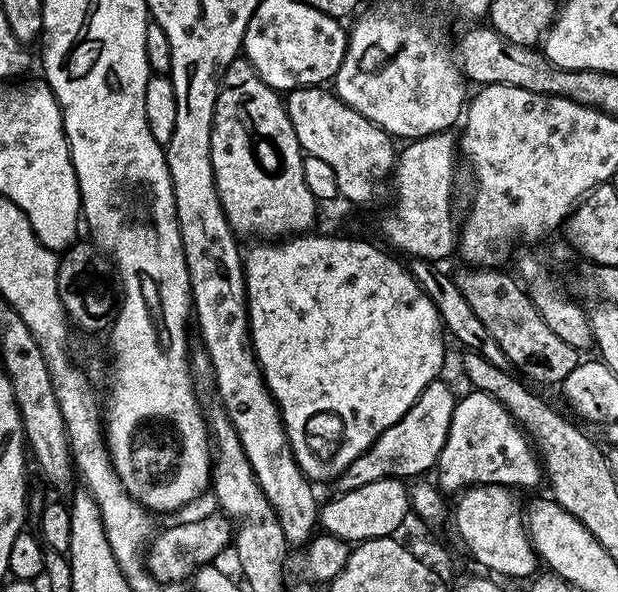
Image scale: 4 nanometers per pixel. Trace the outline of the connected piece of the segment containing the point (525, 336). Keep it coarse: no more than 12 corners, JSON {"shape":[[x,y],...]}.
{"shape":[[514,275],[453,279],[516,373],[562,385],[580,353],[545,326]]}

